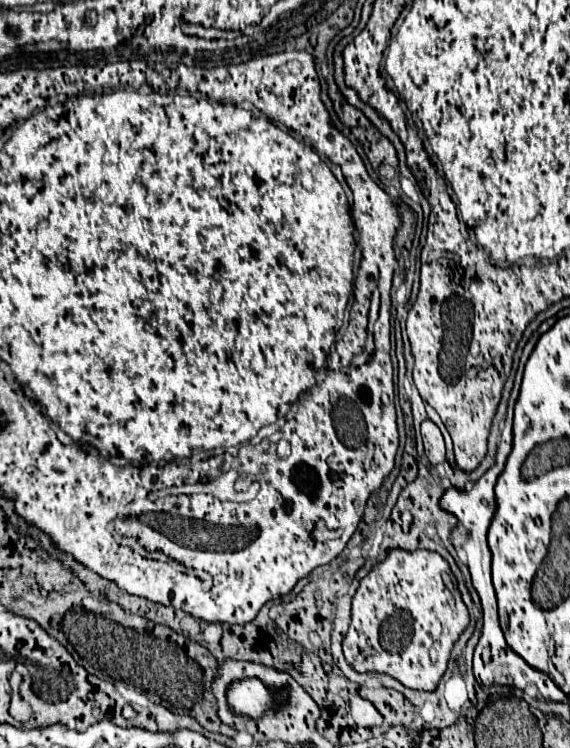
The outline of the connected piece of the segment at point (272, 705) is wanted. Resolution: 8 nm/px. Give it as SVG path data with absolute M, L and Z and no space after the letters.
M241 678L227 688L227 704L233 714L259 720L263 714L275 714L287 704L289 688L271 690L259 678Z

